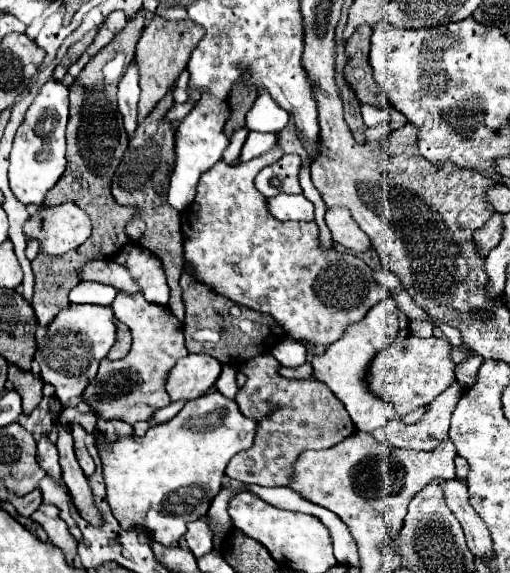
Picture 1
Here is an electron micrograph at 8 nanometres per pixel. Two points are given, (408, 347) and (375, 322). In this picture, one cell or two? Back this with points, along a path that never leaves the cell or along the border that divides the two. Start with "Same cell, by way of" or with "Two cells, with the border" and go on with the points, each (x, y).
Two cells, with the border (367, 385), (364, 377), (375, 356), (398, 339), (411, 335)

